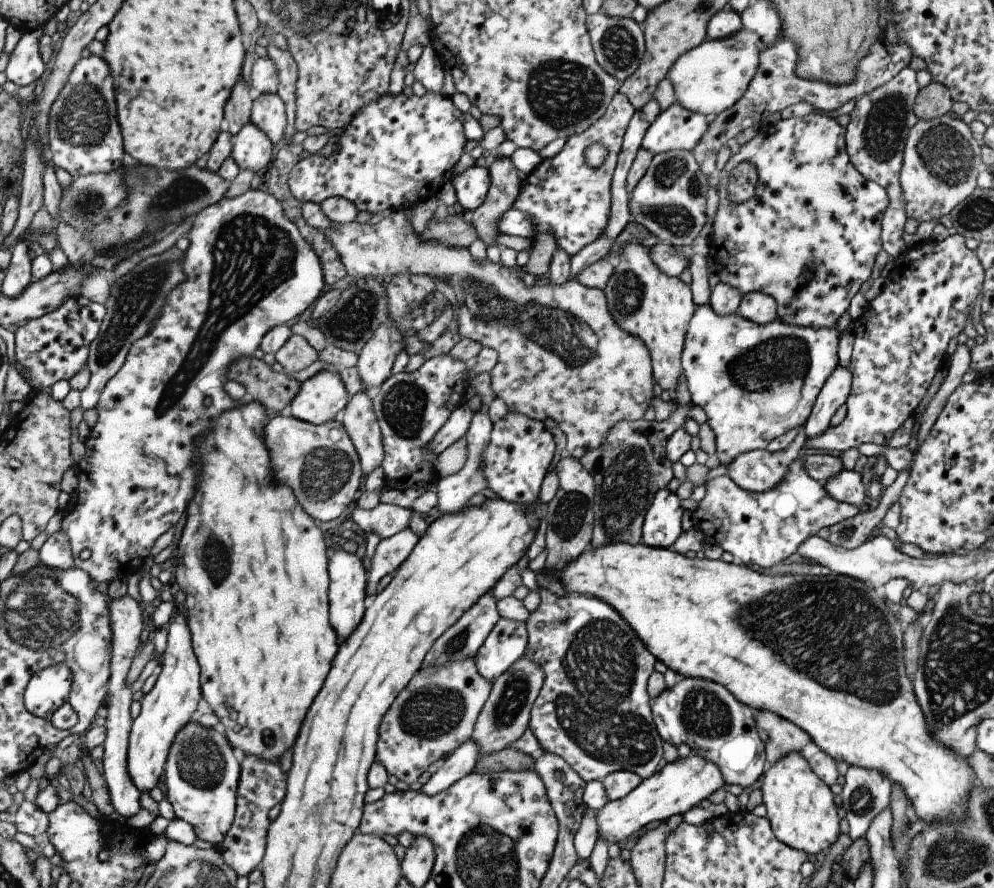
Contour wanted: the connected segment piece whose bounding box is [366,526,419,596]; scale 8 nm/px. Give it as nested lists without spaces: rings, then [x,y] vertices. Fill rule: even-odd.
[[[408,526],[377,543],[373,556],[370,558],[369,579],[367,580],[366,596],[375,591],[375,585],[385,574],[391,574],[404,560],[415,543],[419,540],[416,532]]]

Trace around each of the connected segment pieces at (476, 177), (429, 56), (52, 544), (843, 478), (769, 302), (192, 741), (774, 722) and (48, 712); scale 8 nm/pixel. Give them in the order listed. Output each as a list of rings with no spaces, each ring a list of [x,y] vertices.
[[[478,164],[451,176],[450,182],[456,196],[456,210],[472,212],[483,202],[490,183],[488,170]]]
[[[430,44],[423,47],[421,55],[414,64],[412,74],[415,81],[419,81],[427,92],[441,94],[444,79],[442,60]]]
[[[63,529],[49,536],[39,551],[44,565],[62,570],[62,572],[75,568],[72,544]]]
[[[845,467],[839,469],[836,474],[823,483],[825,492],[837,502],[847,503],[861,509],[866,508],[870,503],[860,475],[853,469],[847,470]]]
[[[751,291],[741,295],[736,313],[740,314],[745,320],[764,325],[770,323],[776,317],[776,304],[768,294]]]
[[[195,719],[180,728],[173,737],[165,762],[163,776],[165,776],[165,799],[171,804],[174,816],[186,820],[194,830],[195,839],[199,838],[217,845],[223,840],[234,819],[235,791],[240,775],[240,766],[233,756],[233,747],[226,736],[211,727],[198,724]]]
[[[758,711],[755,724],[764,746],[765,768],[791,751],[800,754],[803,746],[811,742],[804,730],[769,711]]]
[[[67,663],[39,671],[26,688],[24,699],[29,712],[49,719],[63,704],[70,702],[74,672]]]

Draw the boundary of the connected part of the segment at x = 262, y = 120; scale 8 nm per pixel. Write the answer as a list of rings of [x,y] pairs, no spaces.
[[[261,93],[252,102],[250,122],[255,123],[270,138],[272,144],[281,140],[286,118],[284,104],[277,93]]]

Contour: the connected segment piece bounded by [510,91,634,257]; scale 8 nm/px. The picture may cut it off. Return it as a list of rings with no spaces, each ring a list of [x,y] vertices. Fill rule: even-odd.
[[[617,91],[611,97],[605,112],[593,124],[590,124],[589,128],[580,133],[566,135],[564,145],[557,154],[548,159],[541,159],[541,162],[522,178],[521,186],[516,192],[516,197],[512,200],[510,207],[527,215],[535,236],[548,233],[554,238],[556,248],[565,251],[570,257],[595,240],[604,229],[610,213],[612,172],[620,151],[625,126],[628,124],[633,111],[634,108],[632,104],[629,104],[626,96]],[[592,144],[600,144],[606,150],[604,161],[595,168],[589,166],[584,157],[584,151]]]

